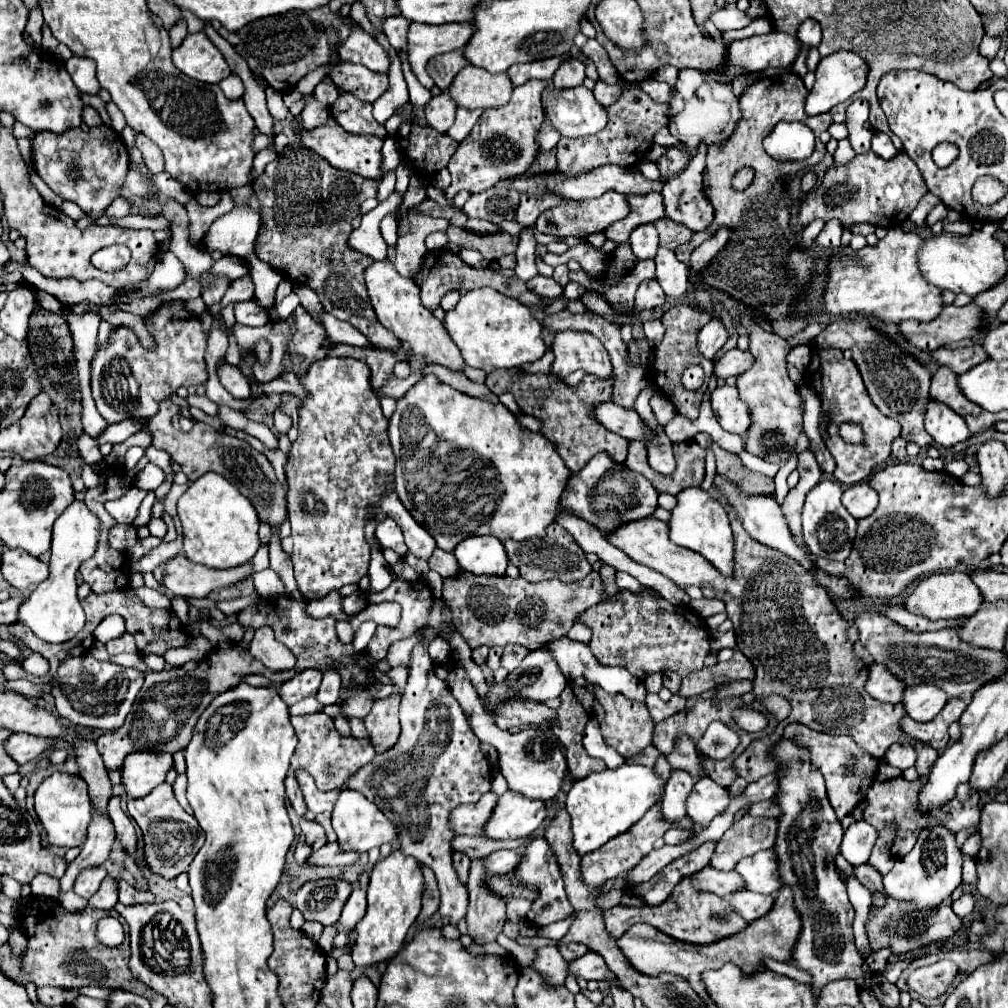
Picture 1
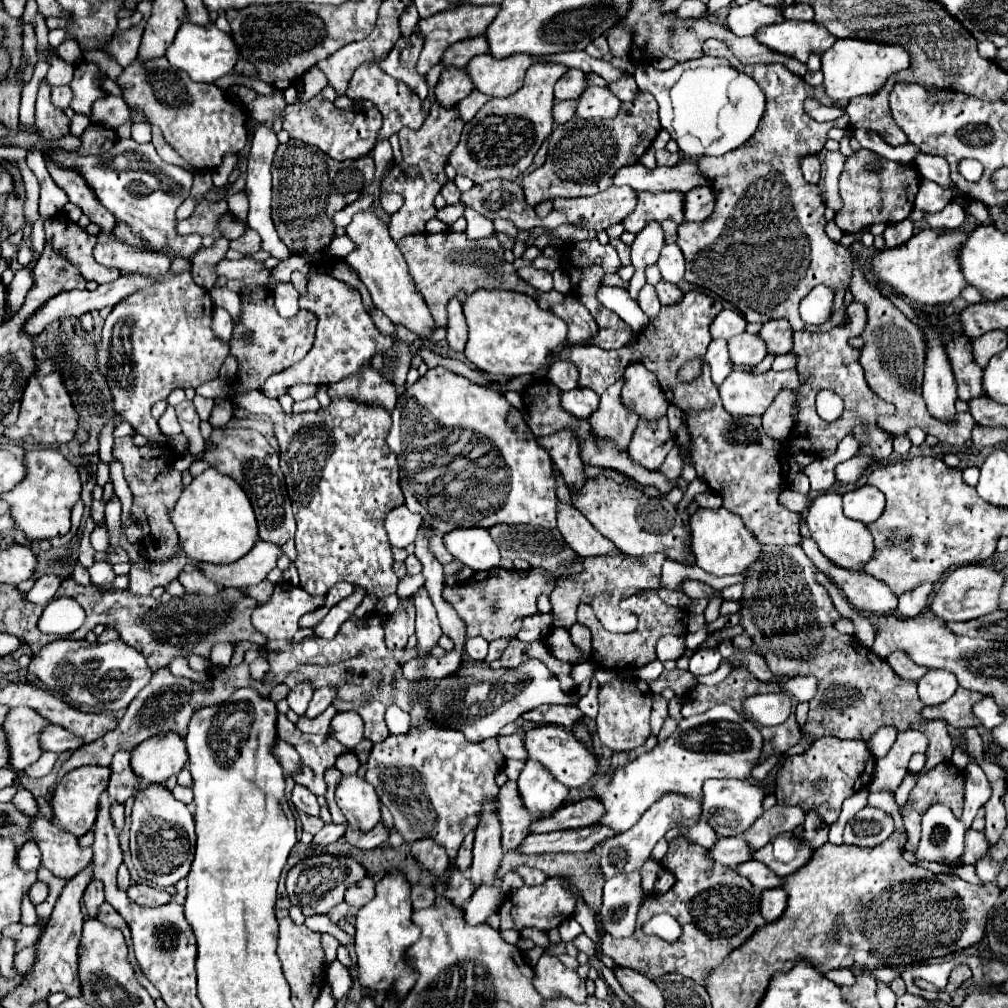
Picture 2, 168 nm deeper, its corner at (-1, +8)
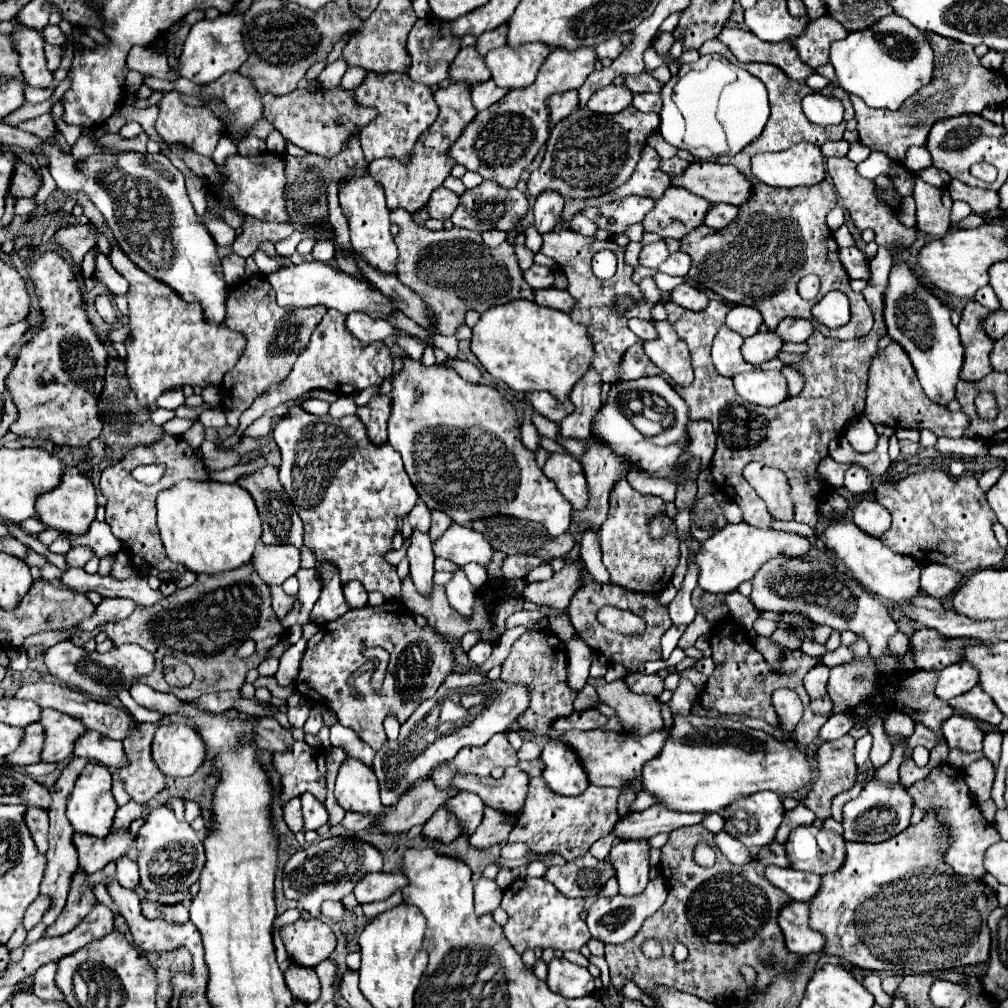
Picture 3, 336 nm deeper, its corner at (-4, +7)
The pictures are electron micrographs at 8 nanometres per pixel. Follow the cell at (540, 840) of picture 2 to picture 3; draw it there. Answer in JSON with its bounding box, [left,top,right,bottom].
[613,804,705,840]

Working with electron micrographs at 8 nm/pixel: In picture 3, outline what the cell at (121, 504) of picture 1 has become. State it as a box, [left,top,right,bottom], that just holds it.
[63,520,121,558]

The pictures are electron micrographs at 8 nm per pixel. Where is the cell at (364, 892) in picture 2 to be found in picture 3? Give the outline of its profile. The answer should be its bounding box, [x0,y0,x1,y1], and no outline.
[355,872,407,904]

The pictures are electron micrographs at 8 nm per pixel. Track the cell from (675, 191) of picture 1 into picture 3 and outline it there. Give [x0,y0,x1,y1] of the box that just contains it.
[705,204,737,230]

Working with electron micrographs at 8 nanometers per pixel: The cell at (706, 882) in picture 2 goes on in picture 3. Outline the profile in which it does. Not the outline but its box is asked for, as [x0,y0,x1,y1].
[605,826,803,1002]

